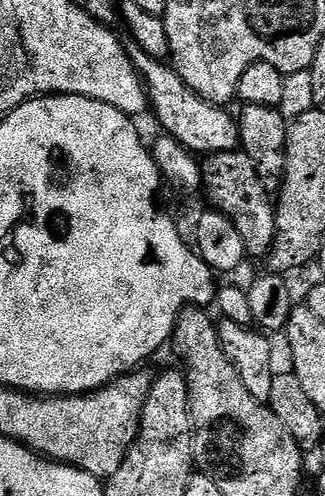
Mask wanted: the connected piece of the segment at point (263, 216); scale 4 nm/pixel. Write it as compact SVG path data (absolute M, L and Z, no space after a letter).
M240 150L236 152L214 152L200 161L201 187L203 196L210 200L212 207L227 217L239 230L243 238L246 257L268 257L275 238L275 204L270 193L266 192L251 158Z

